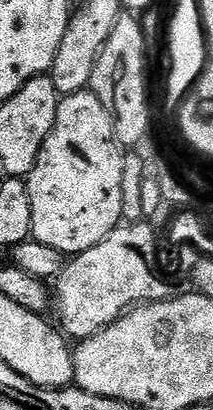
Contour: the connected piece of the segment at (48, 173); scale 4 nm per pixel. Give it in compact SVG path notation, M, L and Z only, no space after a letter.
M77 91L65 96L58 104L56 121L52 133L36 157L36 165L26 179L26 189L31 201L33 242L52 245L63 256L73 257L92 249L108 233L112 233L123 222L121 217L121 171L122 158L114 138L114 119L108 113L106 104L93 91Z

